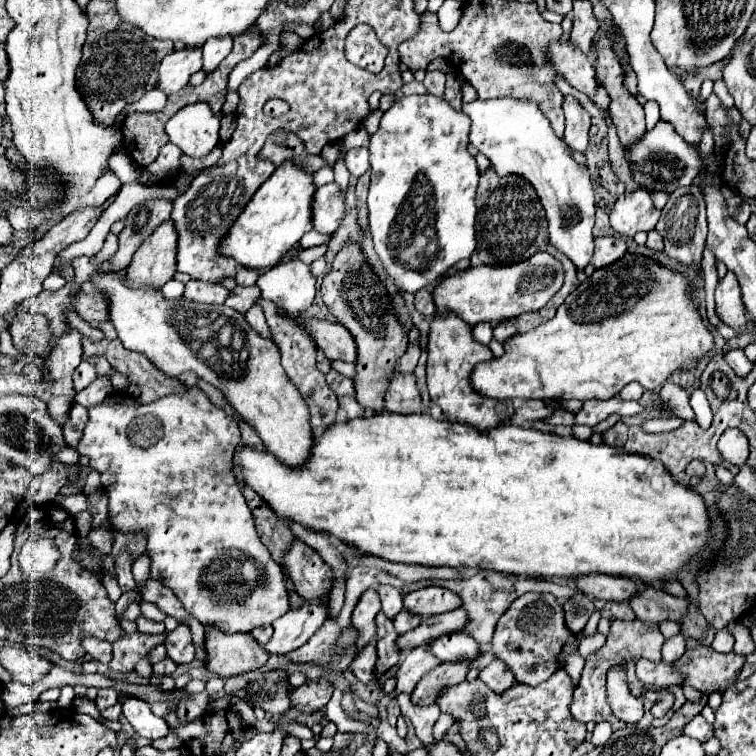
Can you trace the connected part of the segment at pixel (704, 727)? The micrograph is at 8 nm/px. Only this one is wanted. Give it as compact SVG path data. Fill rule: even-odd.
M697 714L697 716L683 728L683 734L691 736L691 738L695 738L695 740L699 740L699 742L707 742L707 740L713 736L713 726L707 724L707 720L705 720L701 714Z

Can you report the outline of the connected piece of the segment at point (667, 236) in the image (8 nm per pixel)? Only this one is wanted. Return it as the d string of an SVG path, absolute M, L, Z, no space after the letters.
M689 186L689 188L677 188L669 196L669 202L661 210L661 218L655 228L663 240L665 240L665 254L687 268L701 272L701 254L705 248L705 238L707 238L707 218L705 218L705 200L699 190L699 186Z

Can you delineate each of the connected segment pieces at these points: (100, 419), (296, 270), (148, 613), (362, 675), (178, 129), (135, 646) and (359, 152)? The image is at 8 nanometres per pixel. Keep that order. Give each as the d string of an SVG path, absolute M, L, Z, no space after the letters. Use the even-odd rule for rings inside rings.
M191 386L179 396L163 396L151 404L137 404L133 396L113 392L101 404L89 408L89 422L77 448L79 454L91 458L91 468L101 474L101 484L109 496L111 526L119 532L145 532L151 578L165 584L203 626L217 626L229 634L273 624L289 612L281 566L261 544L253 514L231 472L229 460L239 442L239 418L217 408L199 386Z
M297 258L279 262L263 272L257 286L261 288L263 300L275 302L289 316L299 316L305 312L315 298L315 276L311 274L311 268Z
M141 602L141 612L147 620L153 620L153 622L163 622L165 620L165 614L155 608L155 604L149 604L149 602Z
M371 640L365 648L357 652L355 660L349 664L349 672L353 672L357 680L369 683L374 681L375 664L377 664L377 652L375 652L375 640Z
M189 104L165 124L165 132L183 154L203 158L219 144L219 118L207 104Z
M139 631L127 635L126 640L117 640L113 642L113 660L109 664L111 670L127 674L135 670L135 664L145 658L149 654L149 650L153 650L157 644L163 642L165 634L161 636L151 636Z
M353 148L345 154L345 166L353 176L361 176L369 170L369 152L367 148Z

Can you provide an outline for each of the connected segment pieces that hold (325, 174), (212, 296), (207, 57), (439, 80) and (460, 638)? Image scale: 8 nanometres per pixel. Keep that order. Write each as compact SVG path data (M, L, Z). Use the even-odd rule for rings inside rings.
M329 165L321 168L314 173L314 184L316 187L331 183L334 181L333 168Z
M189 280L185 284L185 294L187 300L193 302L205 302L205 304L223 304L225 298L229 296L229 290L221 284L209 284L209 282L199 282L199 280Z
M229 37L223 38L210 38L201 47L202 49L202 69L211 73L224 58L230 53L233 46L233 39Z
M427 72L423 84L425 84L425 88L427 88L429 94L443 96L443 88L445 88L445 72Z
M451 632L449 636L439 636L429 642L429 652L443 662L463 662L477 656L479 644L465 632Z

